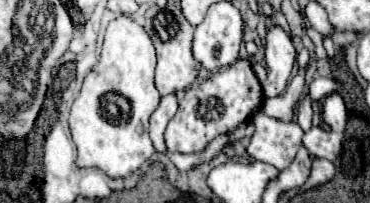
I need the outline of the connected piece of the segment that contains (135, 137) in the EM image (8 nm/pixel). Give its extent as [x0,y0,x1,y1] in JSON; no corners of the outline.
[69,16,161,178]

